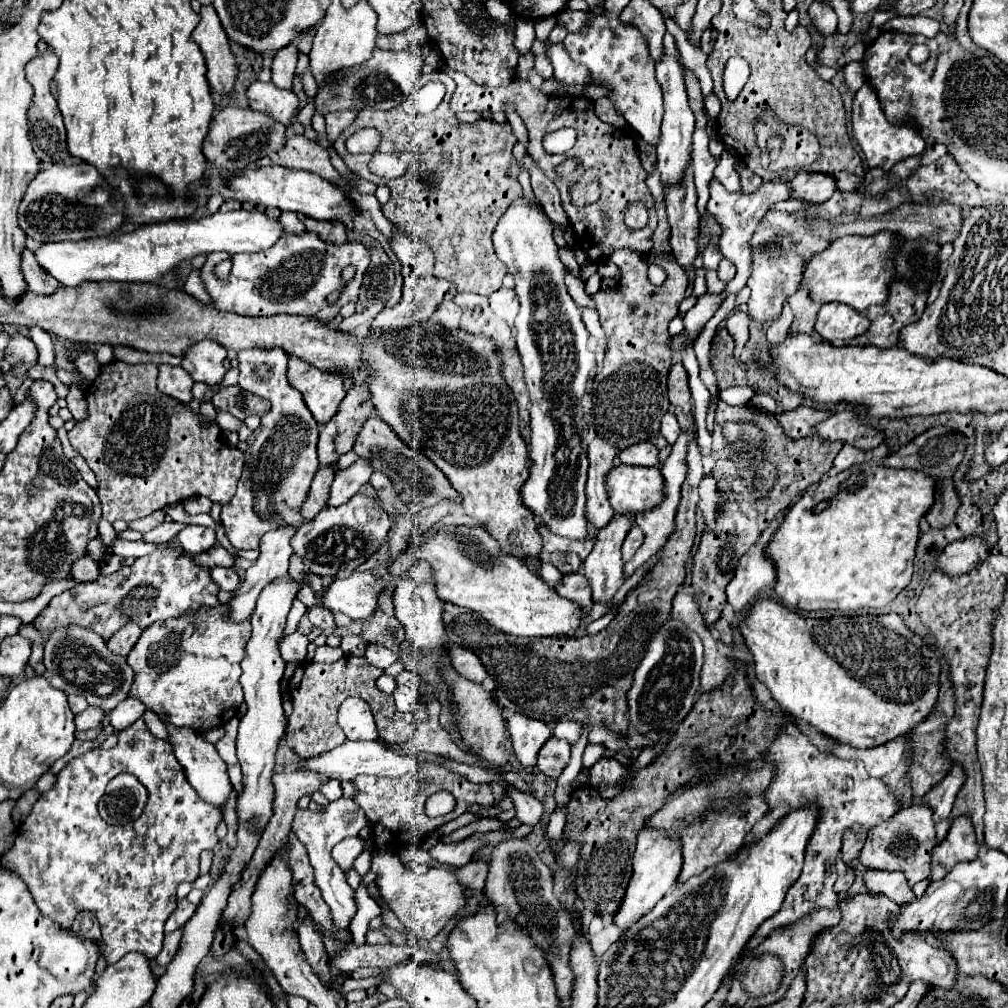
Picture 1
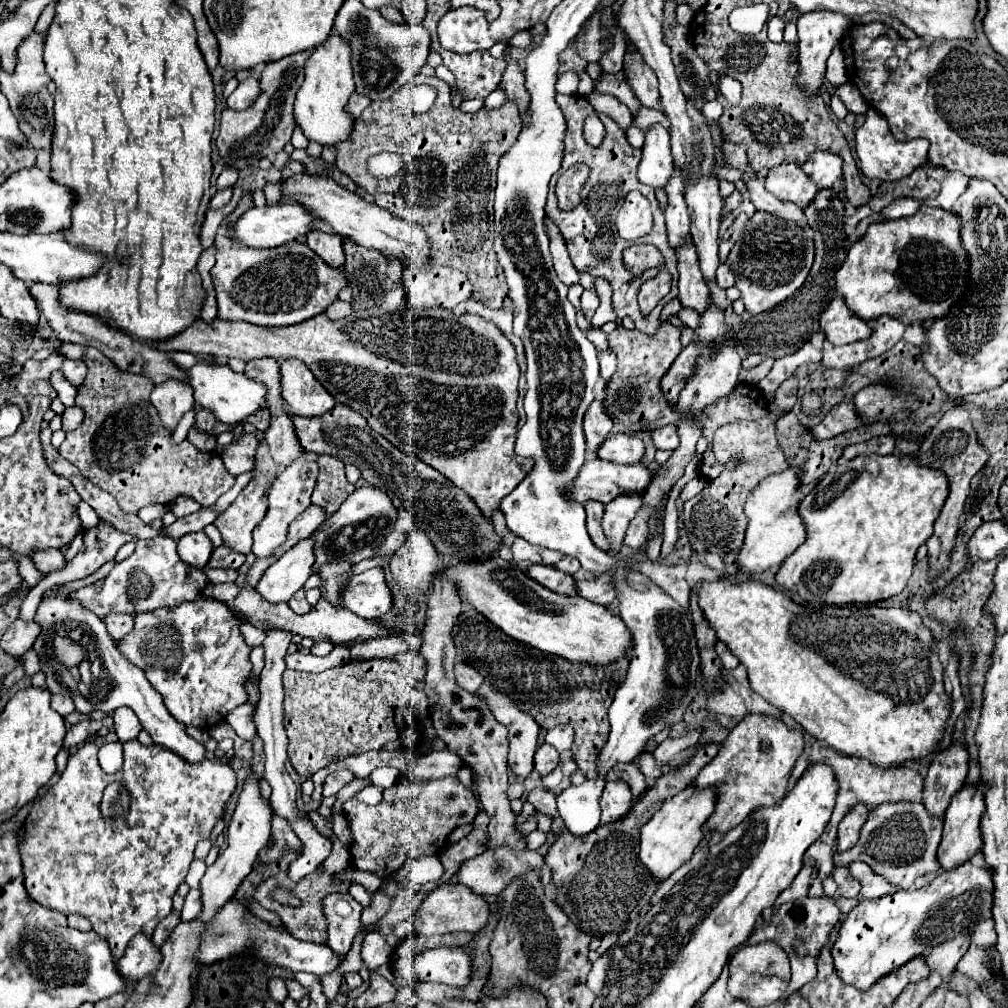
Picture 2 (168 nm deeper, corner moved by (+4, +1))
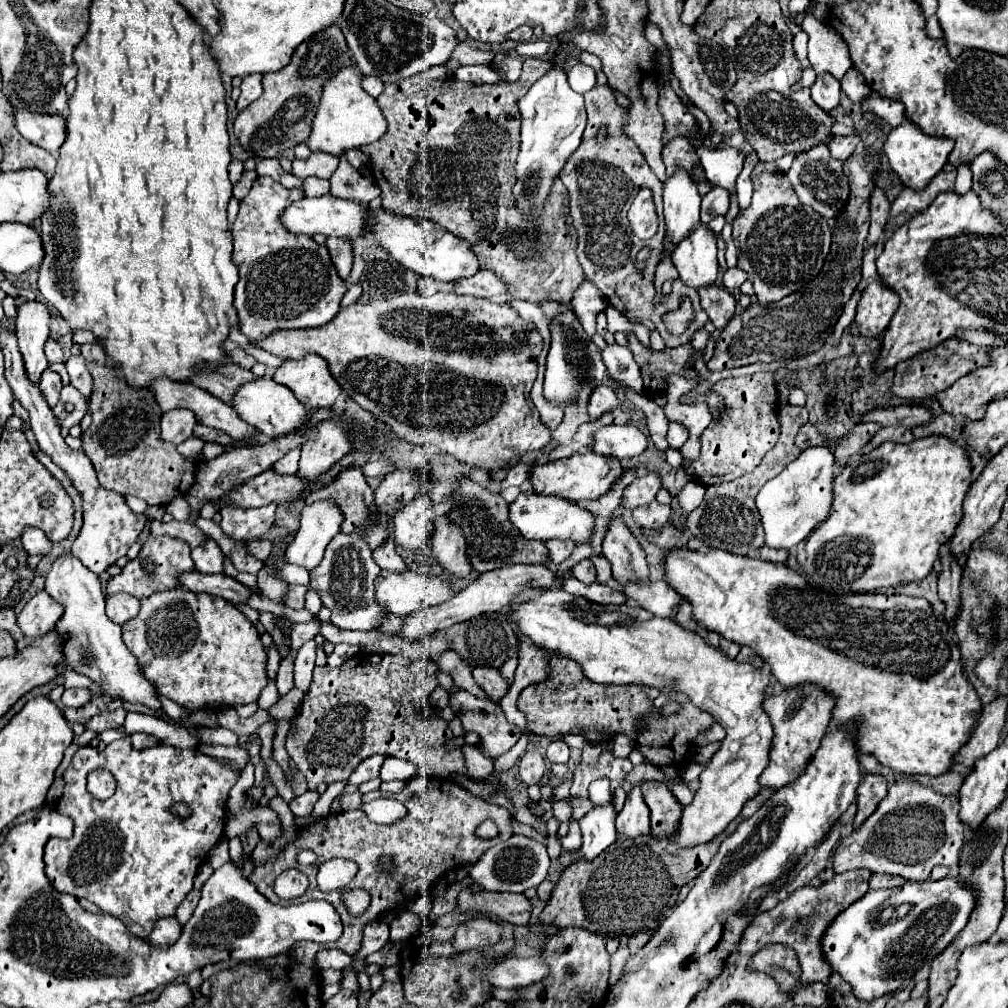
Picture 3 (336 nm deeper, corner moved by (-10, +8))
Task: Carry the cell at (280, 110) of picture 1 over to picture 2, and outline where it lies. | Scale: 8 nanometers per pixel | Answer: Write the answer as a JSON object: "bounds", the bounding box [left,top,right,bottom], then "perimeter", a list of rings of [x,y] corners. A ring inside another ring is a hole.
{"bounds":[227,78,261,110],"perimeter":[[[247,78],[243,80],[237,90],[227,98],[227,106],[233,108],[233,110],[247,110],[255,100],[257,96],[261,96],[261,86],[259,86],[259,80],[257,78]]]}

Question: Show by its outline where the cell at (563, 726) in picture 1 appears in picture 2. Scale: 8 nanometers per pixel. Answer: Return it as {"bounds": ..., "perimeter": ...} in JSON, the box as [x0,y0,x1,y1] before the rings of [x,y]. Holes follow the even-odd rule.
{"bounds":[545,724,575,752],"perimeter":[[[561,724],[561,726],[555,726],[553,730],[547,732],[545,742],[549,742],[551,746],[555,746],[559,752],[563,752],[563,750],[571,748],[573,736],[575,736],[575,730],[569,724]]]}

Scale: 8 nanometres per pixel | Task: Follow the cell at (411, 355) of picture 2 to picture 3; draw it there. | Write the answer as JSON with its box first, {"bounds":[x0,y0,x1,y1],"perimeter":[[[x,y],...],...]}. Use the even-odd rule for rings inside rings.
{"bounds":[255,291,551,475],"perimeter":[[[441,291],[435,293],[433,297],[423,297],[419,293],[403,293],[393,299],[379,299],[379,301],[371,301],[365,305],[353,303],[347,309],[341,309],[339,315],[335,315],[335,319],[331,319],[331,323],[327,323],[323,327],[307,329],[307,331],[275,331],[275,335],[271,335],[271,339],[263,339],[263,343],[255,343],[255,345],[263,347],[265,351],[269,351],[281,359],[301,359],[309,353],[317,353],[319,357],[323,357],[327,361],[329,371],[335,377],[335,381],[341,385],[341,389],[363,409],[371,411],[377,419],[385,421],[395,431],[397,437],[417,443],[417,445],[435,445],[441,451],[455,455],[457,459],[461,459],[467,465],[483,467],[491,475],[501,471],[509,457],[525,455],[529,451],[539,451],[551,439],[551,429],[547,425],[543,425],[537,409],[525,397],[525,393],[529,393],[529,389],[537,377],[537,357],[543,349],[543,339],[541,339],[537,327],[531,321],[521,319],[519,313],[507,303],[491,303],[489,299],[457,295],[457,293],[441,293]]]}

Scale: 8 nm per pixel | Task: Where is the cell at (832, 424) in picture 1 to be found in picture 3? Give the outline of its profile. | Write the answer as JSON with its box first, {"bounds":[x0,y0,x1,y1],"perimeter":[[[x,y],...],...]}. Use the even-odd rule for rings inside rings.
{"bounds":[893,339,989,401],"perimeter":[[[947,339],[939,343],[937,347],[931,347],[919,355],[915,355],[909,361],[901,361],[895,367],[895,383],[893,383],[893,393],[903,399],[913,399],[921,401],[925,397],[931,397],[947,387],[951,387],[959,377],[989,365],[989,347],[979,347],[963,339]]]}

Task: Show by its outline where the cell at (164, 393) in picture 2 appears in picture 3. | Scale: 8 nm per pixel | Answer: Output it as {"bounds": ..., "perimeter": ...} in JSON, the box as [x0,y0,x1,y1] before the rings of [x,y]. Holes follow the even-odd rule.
{"bounds":[161,409,197,445],"perimeter":[[[183,409],[169,411],[167,415],[161,417],[161,439],[173,445],[179,445],[191,437],[195,425],[197,425],[197,419],[193,411],[183,411]]]}

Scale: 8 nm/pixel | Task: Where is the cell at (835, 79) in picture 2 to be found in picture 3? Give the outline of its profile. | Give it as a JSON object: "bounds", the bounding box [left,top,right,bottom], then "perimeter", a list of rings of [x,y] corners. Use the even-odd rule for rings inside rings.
{"bounds":[841,67,871,103],"perimeter":[[[853,67],[847,71],[847,75],[841,81],[841,89],[845,91],[845,95],[855,101],[855,103],[863,103],[871,97],[871,89],[867,87],[863,75],[859,75],[859,71],[855,71]]]}

